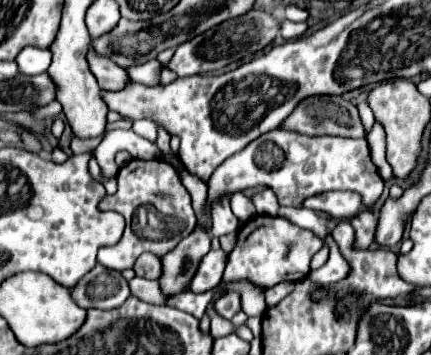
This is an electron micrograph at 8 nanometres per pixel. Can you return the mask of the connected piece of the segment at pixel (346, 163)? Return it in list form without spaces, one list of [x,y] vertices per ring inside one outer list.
[[[278,127],[266,135],[254,139],[246,149],[226,159],[208,181],[206,213],[214,199],[234,195],[252,187],[270,187],[278,201],[286,207],[302,209],[308,197],[326,191],[358,191],[364,207],[370,207],[382,195],[382,177],[370,159],[366,139],[342,139],[342,137],[308,137],[298,131],[286,131]]]

